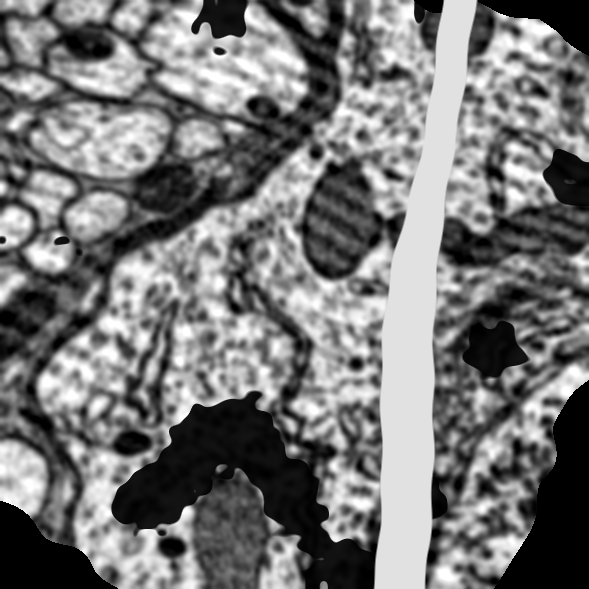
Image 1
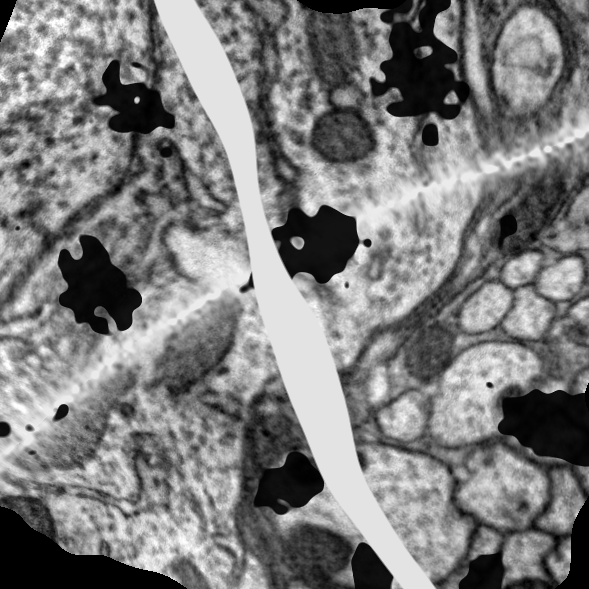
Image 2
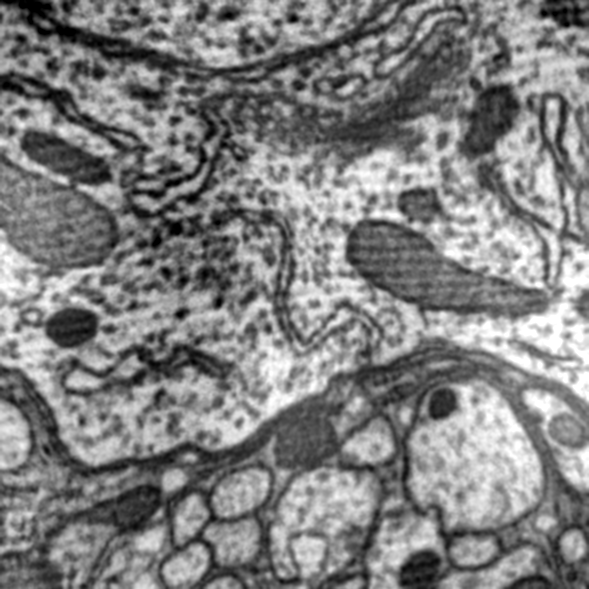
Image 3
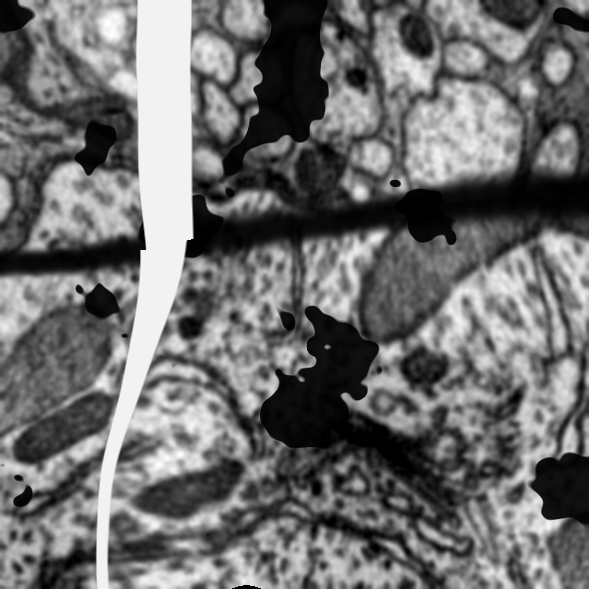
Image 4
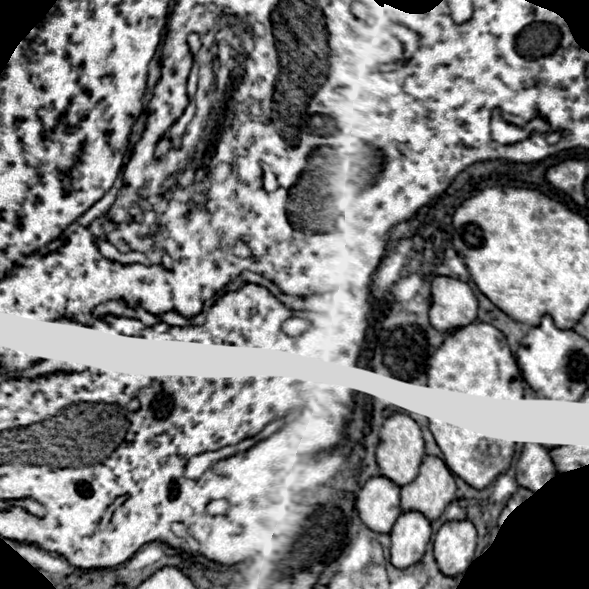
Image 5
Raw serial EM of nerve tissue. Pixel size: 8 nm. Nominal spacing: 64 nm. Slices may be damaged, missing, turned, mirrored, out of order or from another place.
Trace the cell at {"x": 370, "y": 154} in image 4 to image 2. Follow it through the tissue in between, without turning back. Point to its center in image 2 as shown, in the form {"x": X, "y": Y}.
{"x": 401, "y": 419}

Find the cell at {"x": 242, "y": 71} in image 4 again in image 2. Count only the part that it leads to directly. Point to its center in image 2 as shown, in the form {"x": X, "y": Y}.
{"x": 528, "y": 318}

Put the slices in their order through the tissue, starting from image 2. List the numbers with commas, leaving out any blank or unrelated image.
2, 5, 1, 3, 4

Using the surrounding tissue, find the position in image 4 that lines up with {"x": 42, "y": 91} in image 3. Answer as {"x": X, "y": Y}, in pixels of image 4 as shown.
{"x": 41, "y": 494}

